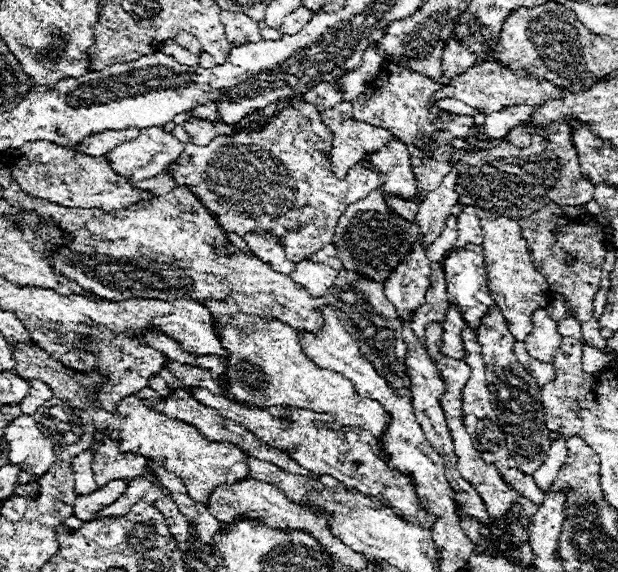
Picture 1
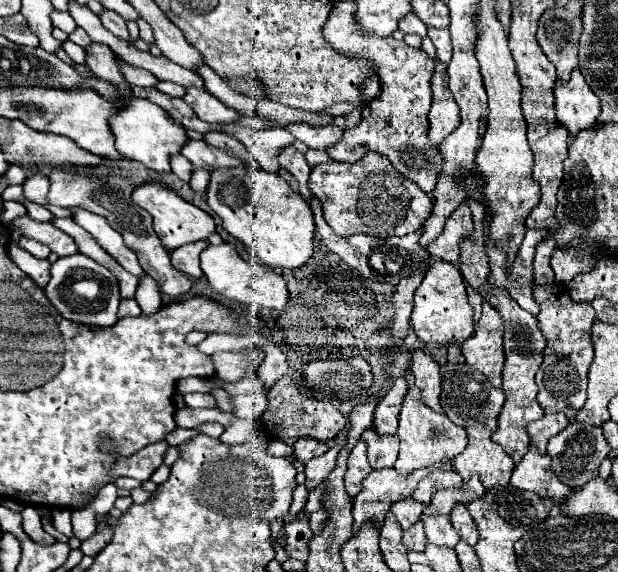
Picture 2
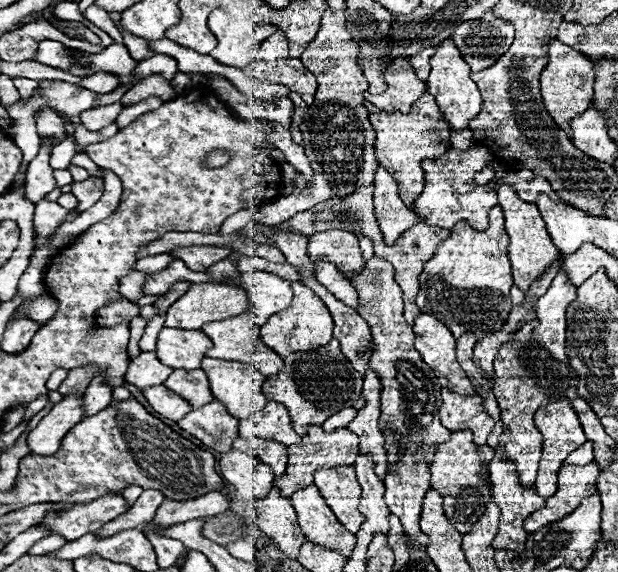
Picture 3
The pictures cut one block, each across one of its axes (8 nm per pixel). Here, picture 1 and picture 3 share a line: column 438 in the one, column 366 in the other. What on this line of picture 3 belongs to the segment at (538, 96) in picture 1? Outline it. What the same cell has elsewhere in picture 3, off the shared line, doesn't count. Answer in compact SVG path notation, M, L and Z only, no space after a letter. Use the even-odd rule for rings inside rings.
M396 58L384 70L384 82L388 88L382 94L370 94L366 90L366 100L378 106L380 110L390 112L408 112L410 106L426 92L426 84L418 80L408 58Z

